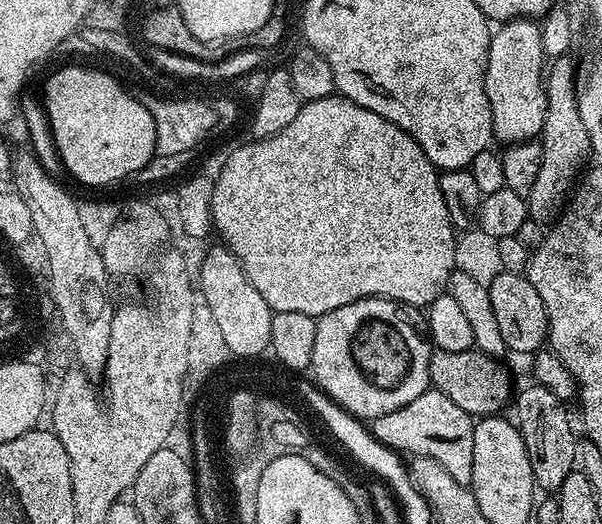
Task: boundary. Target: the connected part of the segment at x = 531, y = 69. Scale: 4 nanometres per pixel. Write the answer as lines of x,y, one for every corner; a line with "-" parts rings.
534,20
504,21
492,32
489,59
485,67
485,95
489,99
491,131
504,146
538,138
546,113
545,56
542,28

